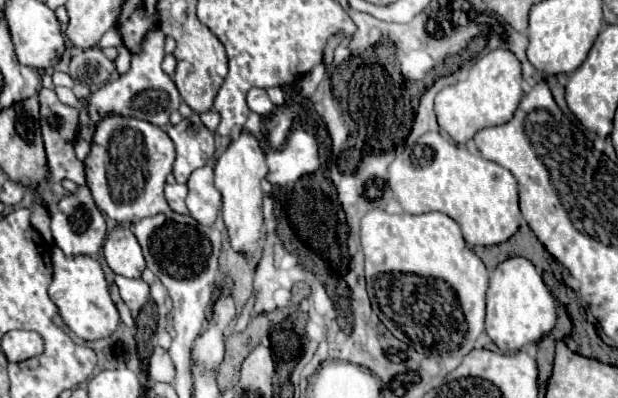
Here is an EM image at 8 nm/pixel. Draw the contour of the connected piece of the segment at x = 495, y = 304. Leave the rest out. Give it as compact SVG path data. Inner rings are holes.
M509 257L489 277L485 331L501 351L517 351L545 337L557 321L557 305L535 265L525 257Z

